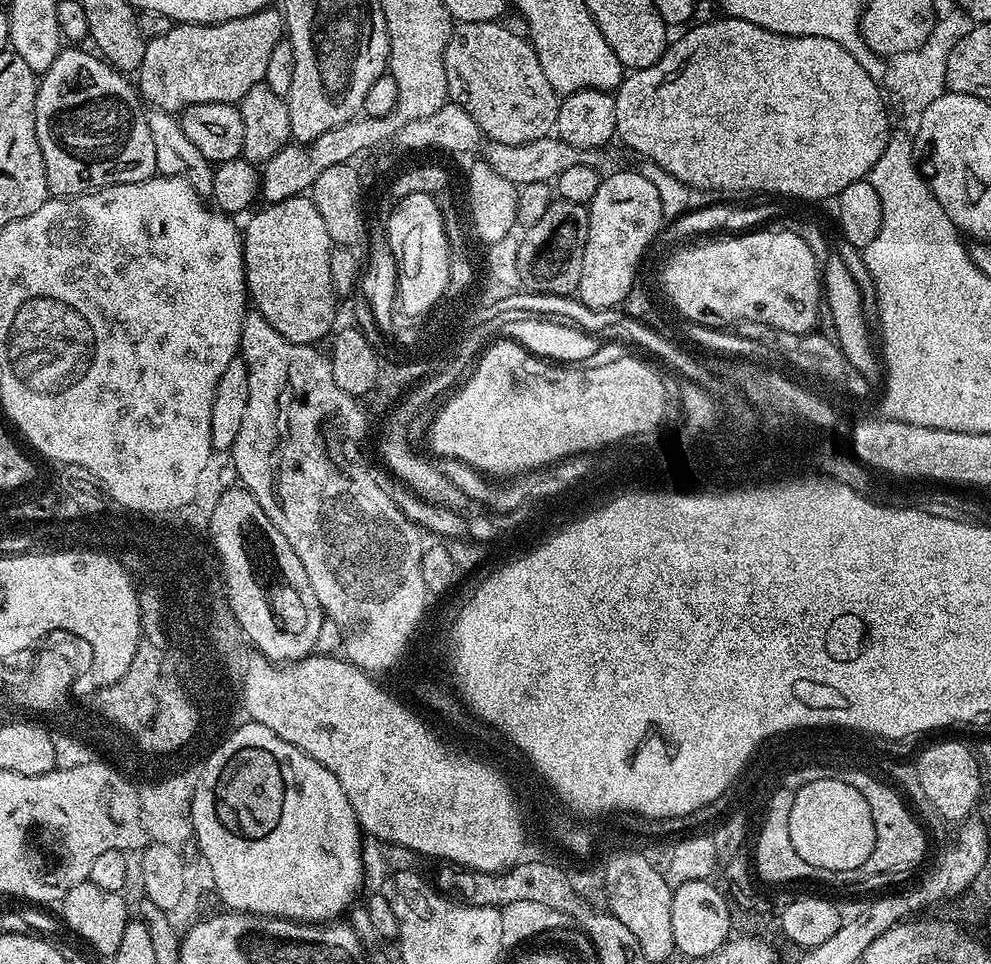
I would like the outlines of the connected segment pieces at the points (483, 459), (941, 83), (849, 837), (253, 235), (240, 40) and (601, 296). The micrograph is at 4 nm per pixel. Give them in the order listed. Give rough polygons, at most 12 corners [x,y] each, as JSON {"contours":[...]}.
{"contours":[[[489,343],[426,444],[488,478],[652,428],[630,354],[561,370]],[[954,9],[930,38],[887,59],[881,91],[906,132],[946,90],[972,21]],[[843,778],[791,797],[790,842],[821,873],[874,850],[870,806]],[[301,194],[243,225],[255,311],[295,344],[333,331],[334,245]],[[275,7],[177,23],[146,43],[138,92],[179,114],[236,104],[285,39]],[[639,170],[587,205],[578,299],[616,310],[665,223]]]}

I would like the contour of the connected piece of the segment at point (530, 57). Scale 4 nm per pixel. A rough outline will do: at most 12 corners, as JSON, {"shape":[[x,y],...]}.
{"shape":[[457,23],[451,103],[488,140],[553,135],[561,97],[523,35]]}

